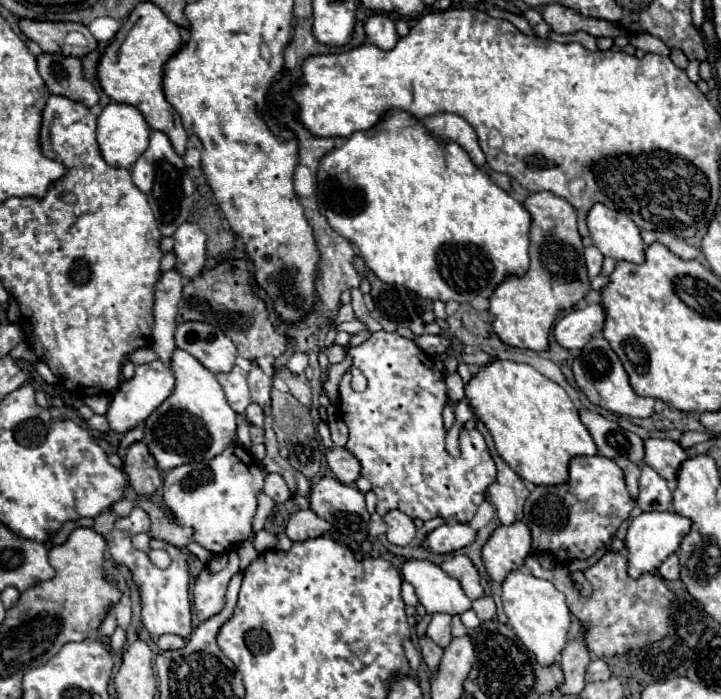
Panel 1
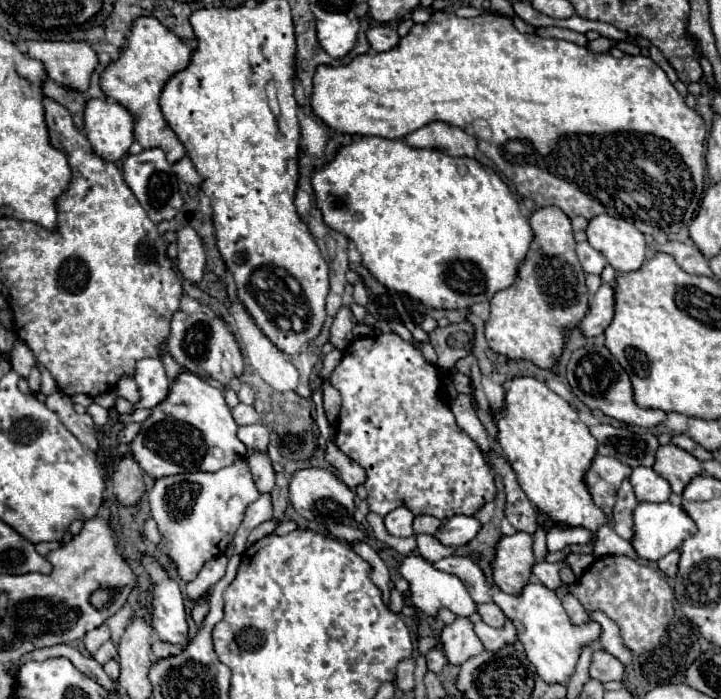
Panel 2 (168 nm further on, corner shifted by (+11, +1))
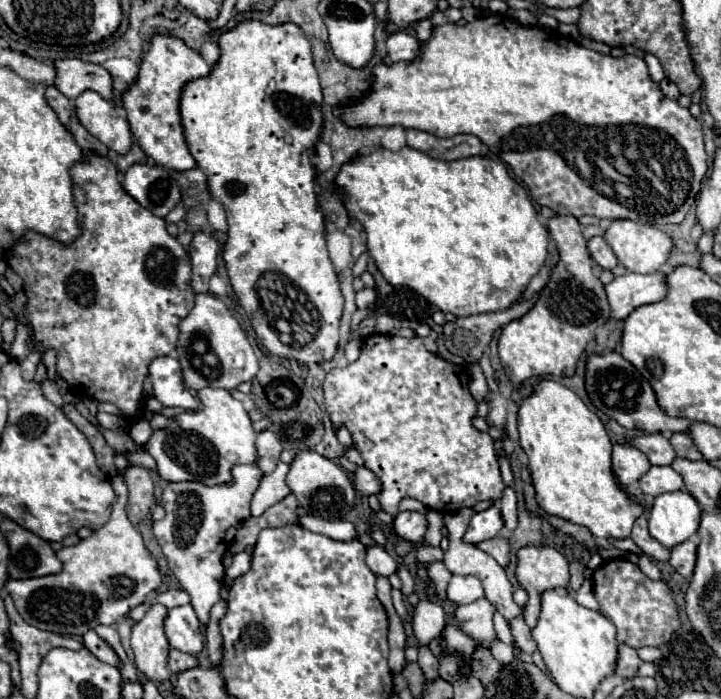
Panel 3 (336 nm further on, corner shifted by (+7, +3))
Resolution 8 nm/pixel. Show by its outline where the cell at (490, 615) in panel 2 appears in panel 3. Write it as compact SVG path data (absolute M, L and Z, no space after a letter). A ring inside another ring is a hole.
M513 617L513 621L509 621L509 627L511 627L511 633L513 633L513 637L515 637L515 643L519 645L521 651L525 651L525 653L537 651L537 649L535 649L537 645L535 645L535 641L533 641L533 637L531 637L531 631L529 631L529 627L525 625L523 617Z

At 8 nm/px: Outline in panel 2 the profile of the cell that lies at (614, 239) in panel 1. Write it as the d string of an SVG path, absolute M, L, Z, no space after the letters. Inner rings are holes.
M609 215L593 217L589 221L589 227L587 227L587 239L589 239L591 247L595 247L597 251L601 251L605 255L605 259L609 261L609 265L617 273L637 271L643 265L643 261L647 259L645 235L633 223L627 223L625 219L615 219L615 217L609 217Z

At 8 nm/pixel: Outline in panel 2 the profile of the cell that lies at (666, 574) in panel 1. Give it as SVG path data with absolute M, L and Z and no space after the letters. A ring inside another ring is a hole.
M675 549L675 551L671 551L669 555L665 555L663 559L657 561L659 569L661 569L667 577L675 577L675 573L677 573L677 565L679 565L679 555L681 555L681 553Z

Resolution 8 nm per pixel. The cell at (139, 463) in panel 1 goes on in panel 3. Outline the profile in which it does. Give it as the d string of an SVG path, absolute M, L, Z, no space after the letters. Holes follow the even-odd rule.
M129 465L123 471L123 481L129 489L127 499L127 517L135 525L143 521L151 509L153 503L153 479L145 467Z

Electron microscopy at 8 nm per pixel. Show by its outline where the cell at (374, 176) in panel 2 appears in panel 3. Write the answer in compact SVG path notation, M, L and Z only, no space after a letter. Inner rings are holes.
M403 147L397 153L381 149L381 151L373 151L369 155L355 157L353 161L345 163L335 177L335 187L339 187L343 191L343 205L349 213L349 219L361 223L363 231L367 233L367 251L373 257L377 269L387 279L387 283L391 283L393 287L409 287L409 289L417 291L443 313L449 312L457 317L467 317L467 315L501 311L501 309L511 307L519 299L519 295L521 295L523 287L529 283L529 279L541 269L541 265L545 263L547 253L549 253L549 233L539 223L537 211L531 205L525 189L515 179L511 179L511 175L507 173L503 163L493 161L489 157L465 157L465 159L457 159L457 161L441 161L441 159L429 157L427 153L421 153L411 147Z

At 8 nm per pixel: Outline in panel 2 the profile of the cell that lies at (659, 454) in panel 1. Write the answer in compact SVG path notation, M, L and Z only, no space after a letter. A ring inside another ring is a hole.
M673 445L659 447L653 469L671 483L671 489L677 495L683 493L685 485L689 485L691 479L695 479L697 475L703 473L701 463L693 455L689 455L687 451L681 451L679 447L673 447Z

